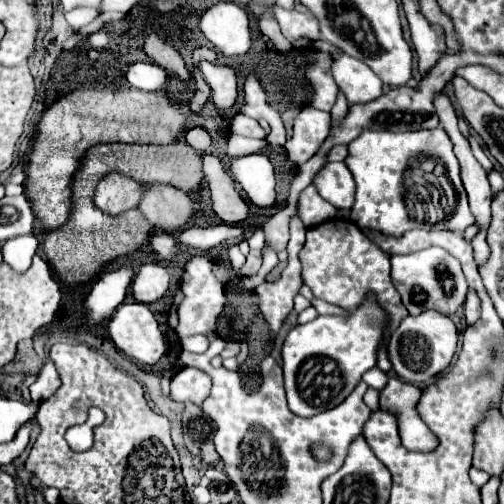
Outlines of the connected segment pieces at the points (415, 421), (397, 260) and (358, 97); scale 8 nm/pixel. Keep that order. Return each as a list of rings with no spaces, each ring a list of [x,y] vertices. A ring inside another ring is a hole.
[[[389,377],[387,387],[381,391],[381,407],[383,411],[391,411],[397,417],[397,425],[399,425],[399,437],[403,441],[403,445],[411,451],[433,451],[437,447],[437,439],[435,435],[431,435],[431,429],[421,421],[419,413],[417,413],[417,403],[421,399],[421,389],[403,381],[397,381],[397,377]]]
[[[427,247],[411,255],[393,255],[391,279],[411,315],[419,315],[427,309],[439,311],[443,315],[453,315],[465,303],[469,291],[465,275],[461,271],[461,263],[441,247]]]
[[[343,53],[333,61],[333,77],[339,89],[347,95],[349,105],[373,101],[383,93],[381,79],[365,63]]]

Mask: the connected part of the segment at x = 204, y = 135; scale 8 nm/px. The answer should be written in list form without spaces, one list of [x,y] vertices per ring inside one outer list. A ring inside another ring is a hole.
[[[195,127],[185,132],[185,141],[199,153],[205,153],[205,145],[209,141],[209,147],[211,147],[211,135],[202,127]]]

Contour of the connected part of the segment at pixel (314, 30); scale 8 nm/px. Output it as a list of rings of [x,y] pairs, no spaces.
[[[273,5],[273,17],[279,23],[283,35],[291,42],[301,37],[307,37],[312,41],[320,38],[319,22],[312,13],[299,13],[295,9],[283,9],[279,5]]]

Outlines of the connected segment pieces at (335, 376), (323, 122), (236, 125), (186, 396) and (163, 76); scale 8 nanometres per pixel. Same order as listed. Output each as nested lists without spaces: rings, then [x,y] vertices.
[[[367,293],[363,303],[359,303],[357,309],[349,311],[349,315],[319,315],[311,323],[291,329],[283,343],[283,377],[289,409],[299,417],[313,417],[343,403],[361,381],[361,375],[377,365],[377,351],[383,345],[387,323],[387,313],[379,307],[377,297],[373,293]]]
[[[303,107],[303,111],[295,117],[293,125],[293,137],[285,143],[289,161],[299,167],[305,161],[309,161],[321,147],[323,131],[331,127],[331,115],[313,107]]]
[[[241,113],[236,114],[231,121],[230,132],[256,139],[265,139],[265,130],[253,118]]]
[[[183,367],[171,379],[171,399],[181,403],[195,403],[201,405],[211,391],[211,377],[195,367]]]
[[[133,63],[127,69],[127,81],[143,91],[161,91],[169,81],[169,73],[155,63]]]

